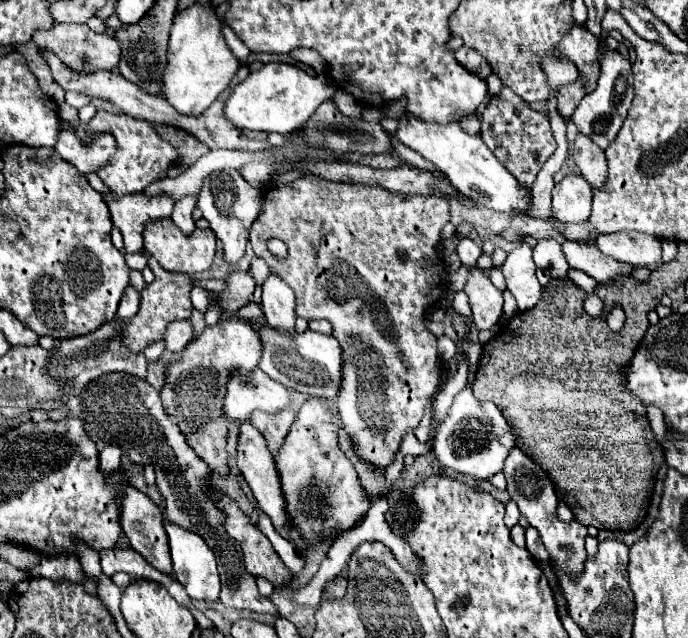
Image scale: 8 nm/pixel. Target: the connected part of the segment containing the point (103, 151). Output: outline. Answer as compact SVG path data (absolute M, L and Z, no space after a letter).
M62 122L62 126L60 126L60 138L56 144L56 152L62 156L62 160L66 160L74 168L78 168L78 172L82 172L82 174L96 172L98 166L102 166L114 154L114 148L116 148L116 144L110 134L102 134L94 144L82 146L76 138L74 124Z

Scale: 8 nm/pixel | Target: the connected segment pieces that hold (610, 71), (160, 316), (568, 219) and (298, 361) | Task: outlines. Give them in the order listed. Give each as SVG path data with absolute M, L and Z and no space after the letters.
M628 48L626 54L622 54L620 50L606 52L602 56L600 66L602 66L602 70L600 70L600 80L596 84L596 90L582 98L576 112L572 114L572 122L594 144L598 144L602 150L606 150L610 146L610 142L616 138L618 130L622 128L622 122L626 118L626 112L628 112L632 96L634 96L632 94L634 92L634 88L632 88L632 50Z
M142 250L142 254L148 258L148 266L152 268L156 280L152 284L148 284L142 292L140 292L140 308L138 314L132 318L132 322L126 322L126 344L132 352L142 352L146 348L146 344L160 340L166 324L170 324L172 320L184 320L190 318L192 312L192 302L190 302L190 278L186 274L174 274L174 272L166 272L164 268L160 268L160 264L156 262L154 256L150 256L146 250Z
M566 176L552 190L552 216L564 224L586 222L592 210L592 186L582 176Z
M250 320L250 326L256 328L262 340L262 360L258 364L272 380L288 386L294 392L330 398L334 400L340 386L340 366L342 366L342 350L332 336L324 336L312 330L304 332L276 332L276 328L268 328L268 324L260 324Z

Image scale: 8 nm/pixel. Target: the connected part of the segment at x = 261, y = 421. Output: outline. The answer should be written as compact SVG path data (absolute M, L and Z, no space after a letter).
M286 408L278 414L264 414L264 412L254 412L250 416L250 422L260 430L260 434L266 438L268 448L272 456L280 450L280 444L284 444L284 438L290 430L290 426L296 420L296 412L292 408Z

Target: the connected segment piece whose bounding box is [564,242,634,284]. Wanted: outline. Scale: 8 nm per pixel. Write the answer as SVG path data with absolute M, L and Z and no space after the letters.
M566 242L564 254L568 258L570 268L578 268L602 284L610 284L612 280L620 280L624 276L630 278L634 272L634 266L604 256L596 246Z

